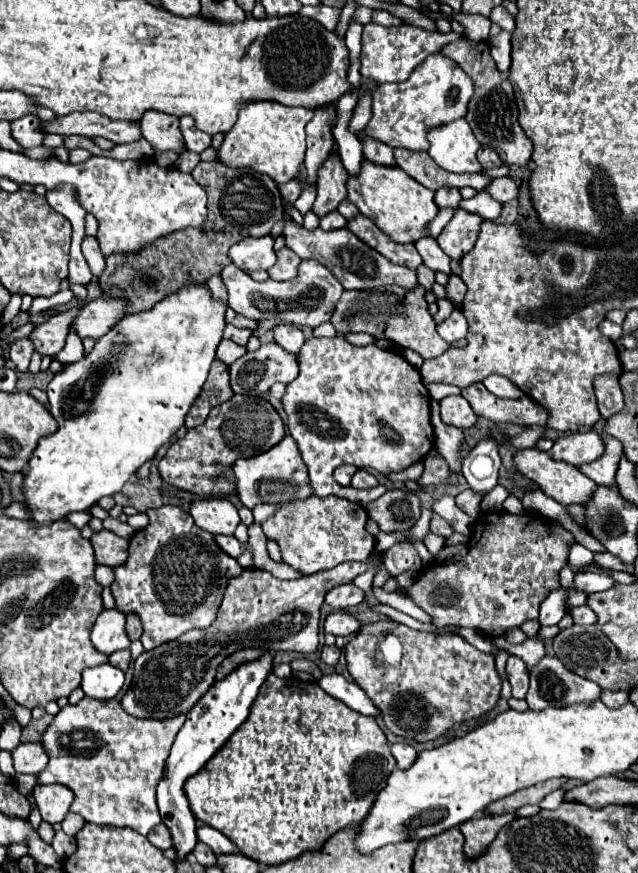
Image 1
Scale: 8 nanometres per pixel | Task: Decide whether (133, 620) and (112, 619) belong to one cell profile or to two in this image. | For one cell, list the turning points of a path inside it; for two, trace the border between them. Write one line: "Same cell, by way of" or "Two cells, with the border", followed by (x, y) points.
Two cells, with the border (126, 616), (125, 631), (127, 632), (127, 635), (129, 636), (129, 639), (132, 642)

